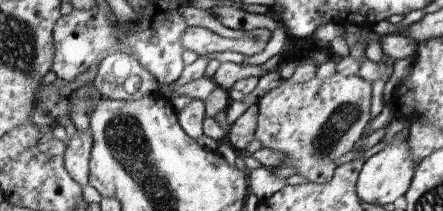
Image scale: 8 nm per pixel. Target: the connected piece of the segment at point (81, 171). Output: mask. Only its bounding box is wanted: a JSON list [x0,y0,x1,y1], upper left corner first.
[65,130,93,186]

